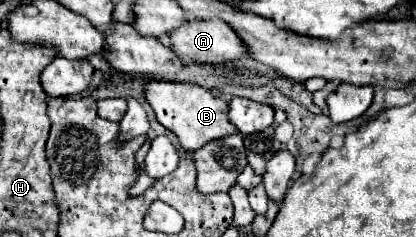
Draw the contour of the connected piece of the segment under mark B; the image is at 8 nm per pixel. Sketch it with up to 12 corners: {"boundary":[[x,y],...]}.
{"boundary":[[146,80],[156,120],[188,152],[234,134],[196,82]]}

